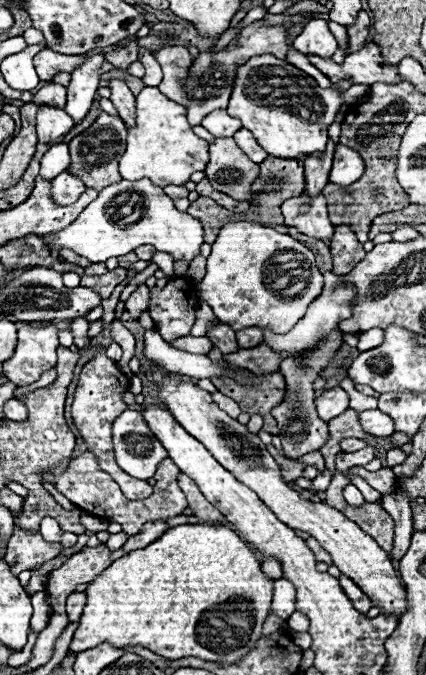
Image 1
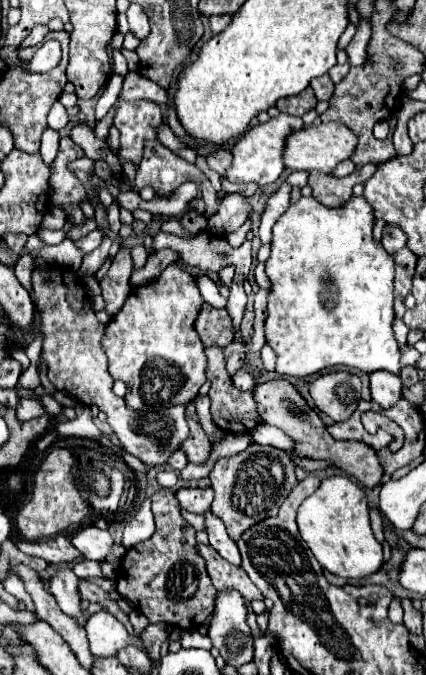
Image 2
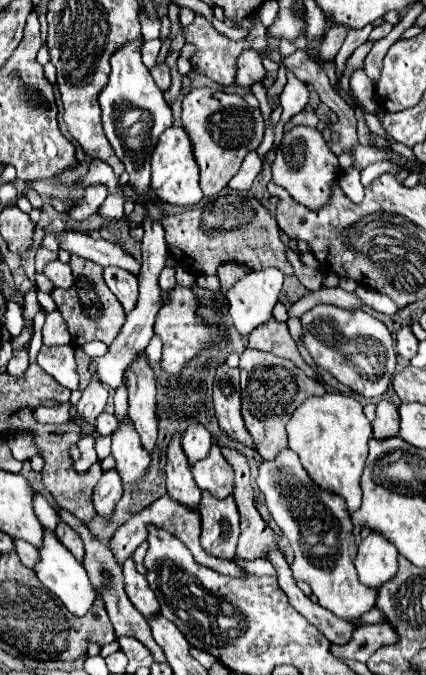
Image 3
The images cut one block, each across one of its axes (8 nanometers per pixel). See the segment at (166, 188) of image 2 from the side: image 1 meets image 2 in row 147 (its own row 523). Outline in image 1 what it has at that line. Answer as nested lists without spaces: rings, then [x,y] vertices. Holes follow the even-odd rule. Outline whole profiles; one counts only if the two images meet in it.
[[[154,520],[154,522],[146,522],[146,524],[142,526],[142,530],[140,530],[136,536],[128,538],[128,540],[126,540],[126,544],[124,544],[122,548],[124,548],[124,552],[126,552],[126,554],[128,554],[128,552],[132,552],[132,550],[146,548],[146,546],[148,546],[148,544],[152,544],[154,540],[158,540],[158,538],[160,538],[160,534],[164,534],[166,530],[168,530],[166,522],[158,522],[158,520]]]

